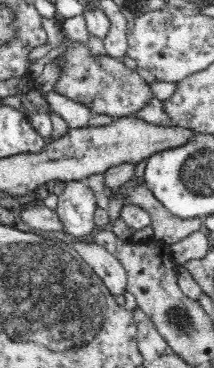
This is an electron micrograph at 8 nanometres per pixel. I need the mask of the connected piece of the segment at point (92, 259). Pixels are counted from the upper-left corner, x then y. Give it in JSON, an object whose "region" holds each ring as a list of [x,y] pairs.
{"region":[[[75,242],[71,246],[77,250],[89,268],[95,271],[113,296],[127,291],[126,270],[105,248],[99,244],[85,242]]]}

